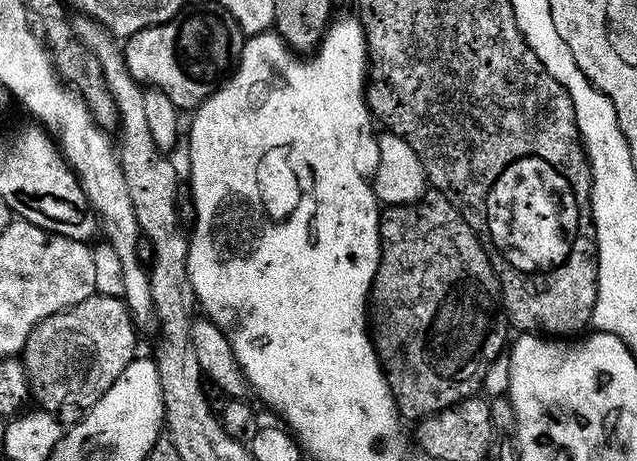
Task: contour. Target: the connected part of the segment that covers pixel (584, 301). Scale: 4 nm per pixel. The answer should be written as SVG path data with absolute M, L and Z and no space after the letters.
M598 256L571 257L567 267L555 267L555 269L565 269L565 271L563 273L555 273L555 277L551 279L553 283L557 283L557 293L553 293L553 295L539 293L535 289L535 285L529 281L529 275L519 273L519 267L511 267L509 263L503 263L501 259L489 259L489 263L493 267L493 271L499 276L499 292L501 294L503 312L514 328L516 325L516 330L536 335L579 335L591 325L591 316L595 310L597 291L599 290Z

